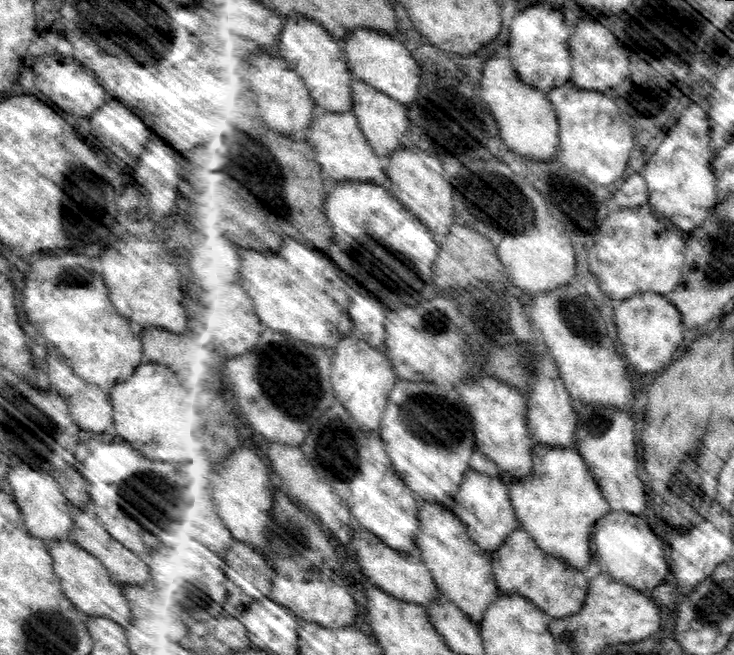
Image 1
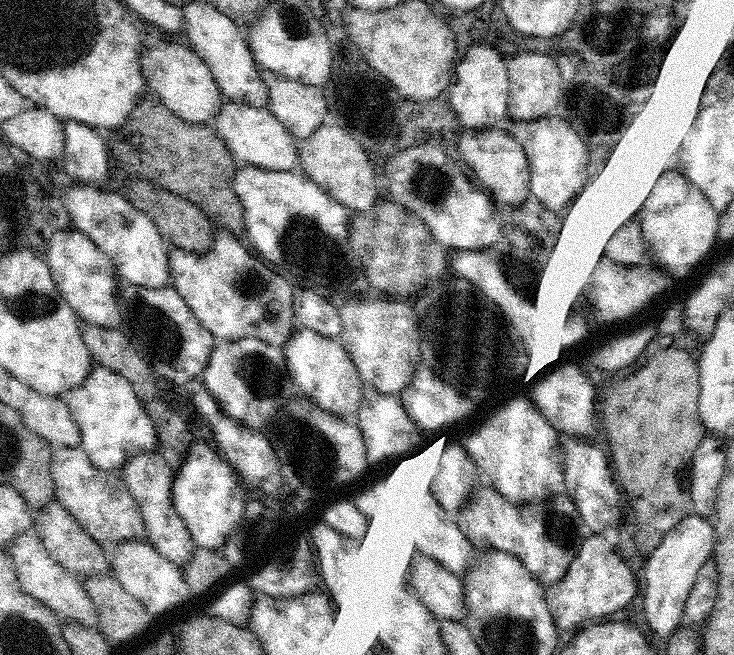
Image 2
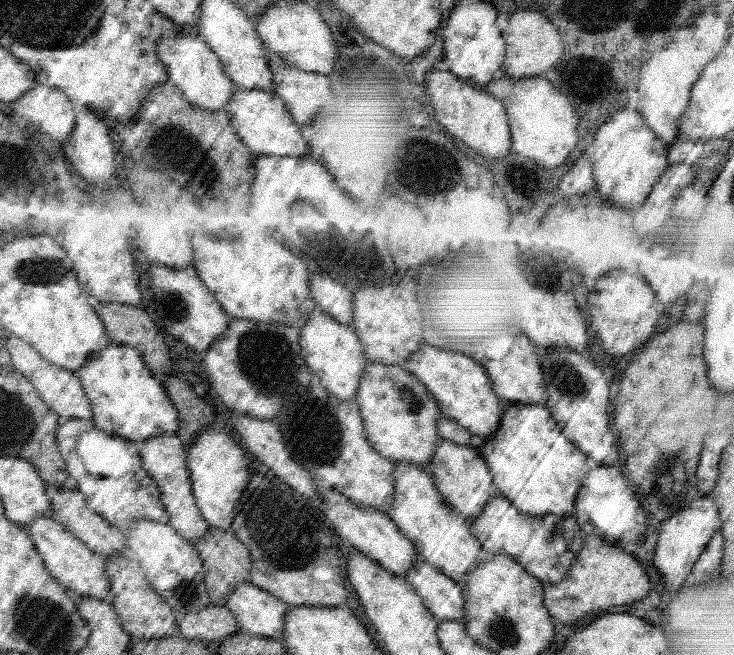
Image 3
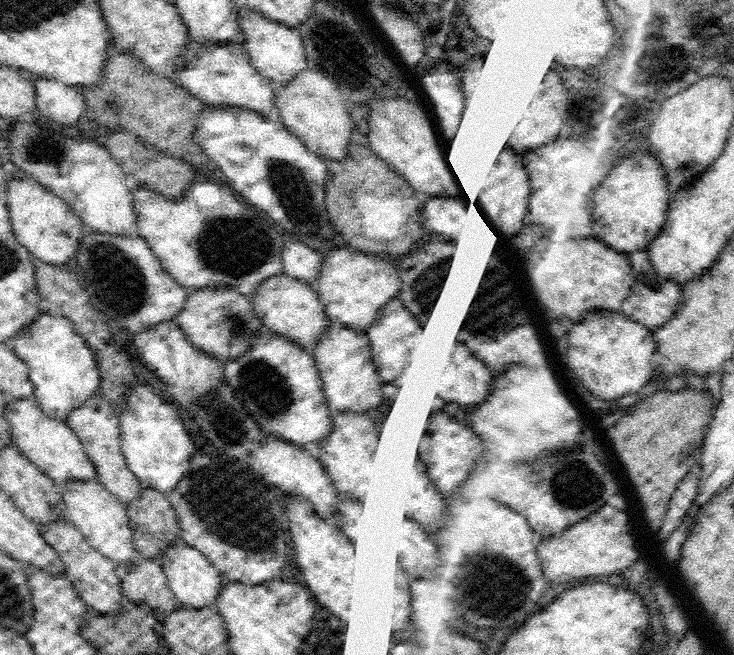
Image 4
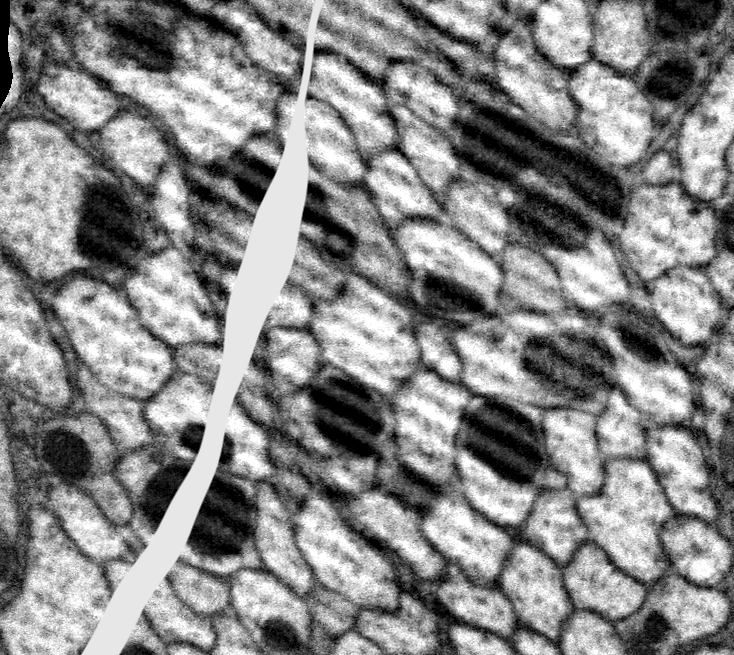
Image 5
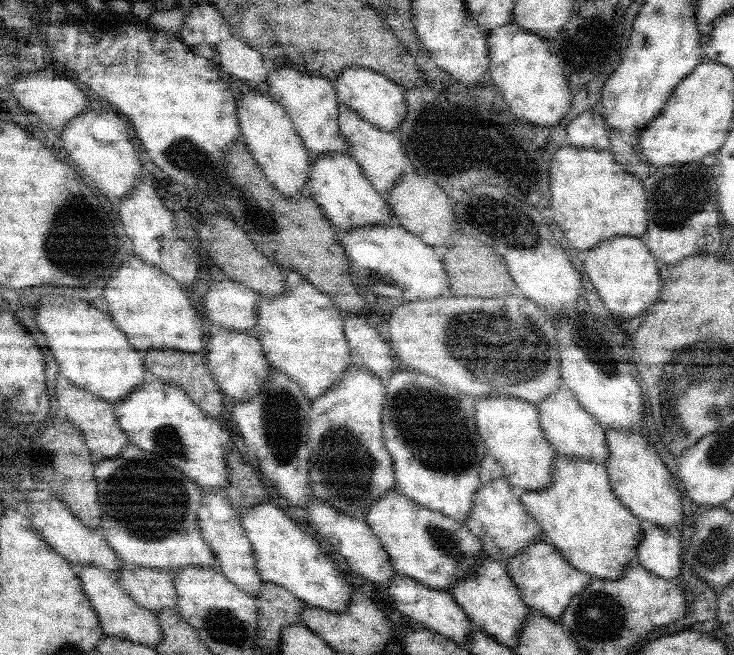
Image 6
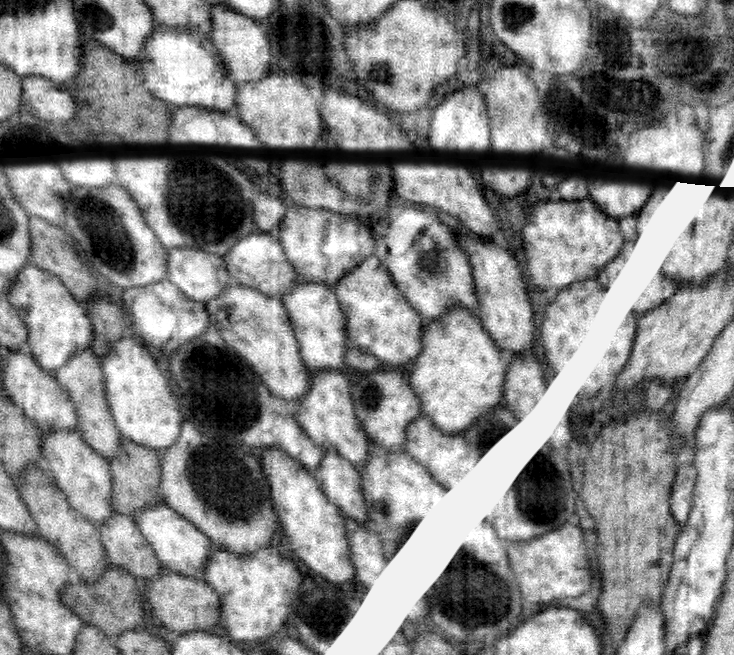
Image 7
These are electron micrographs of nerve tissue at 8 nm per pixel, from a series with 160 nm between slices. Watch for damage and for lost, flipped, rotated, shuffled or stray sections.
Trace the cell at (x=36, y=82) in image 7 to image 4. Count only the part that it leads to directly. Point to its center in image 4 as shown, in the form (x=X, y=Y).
(x=56, y=101)

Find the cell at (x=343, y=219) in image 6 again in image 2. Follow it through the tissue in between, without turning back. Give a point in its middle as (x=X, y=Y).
(x=255, y=137)

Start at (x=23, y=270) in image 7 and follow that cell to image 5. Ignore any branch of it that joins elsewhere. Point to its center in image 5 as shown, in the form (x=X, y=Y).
(x=188, y=416)

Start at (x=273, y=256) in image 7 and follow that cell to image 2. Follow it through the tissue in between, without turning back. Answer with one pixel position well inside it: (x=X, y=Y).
(x=320, y=368)

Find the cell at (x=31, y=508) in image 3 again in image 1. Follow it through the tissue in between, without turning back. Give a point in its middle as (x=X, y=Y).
(x=45, y=513)

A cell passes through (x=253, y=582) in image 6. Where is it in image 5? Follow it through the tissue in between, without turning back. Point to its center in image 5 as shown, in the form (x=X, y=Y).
(x=273, y=540)

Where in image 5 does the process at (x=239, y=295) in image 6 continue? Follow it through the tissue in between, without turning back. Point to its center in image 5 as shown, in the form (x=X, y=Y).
(x=288, y=306)

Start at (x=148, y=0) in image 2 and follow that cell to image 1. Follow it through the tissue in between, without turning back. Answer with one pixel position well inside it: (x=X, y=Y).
(x=246, y=16)

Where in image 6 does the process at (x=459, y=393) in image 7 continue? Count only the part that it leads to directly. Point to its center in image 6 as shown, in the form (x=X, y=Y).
(x=578, y=514)

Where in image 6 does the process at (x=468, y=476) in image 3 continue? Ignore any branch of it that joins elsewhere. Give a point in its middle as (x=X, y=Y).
(x=497, y=517)

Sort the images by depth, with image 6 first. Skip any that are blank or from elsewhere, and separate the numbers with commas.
6, 5, 1, 3, 2, 4, 7

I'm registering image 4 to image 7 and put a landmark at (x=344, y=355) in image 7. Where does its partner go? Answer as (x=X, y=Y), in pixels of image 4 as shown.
(x=355, y=378)

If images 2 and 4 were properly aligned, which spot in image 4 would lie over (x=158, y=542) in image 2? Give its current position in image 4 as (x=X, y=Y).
(x=127, y=502)

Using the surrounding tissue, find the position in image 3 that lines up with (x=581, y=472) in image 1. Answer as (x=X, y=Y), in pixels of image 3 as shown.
(x=572, y=446)

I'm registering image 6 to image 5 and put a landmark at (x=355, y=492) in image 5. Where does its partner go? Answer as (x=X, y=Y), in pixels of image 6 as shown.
(x=281, y=472)

